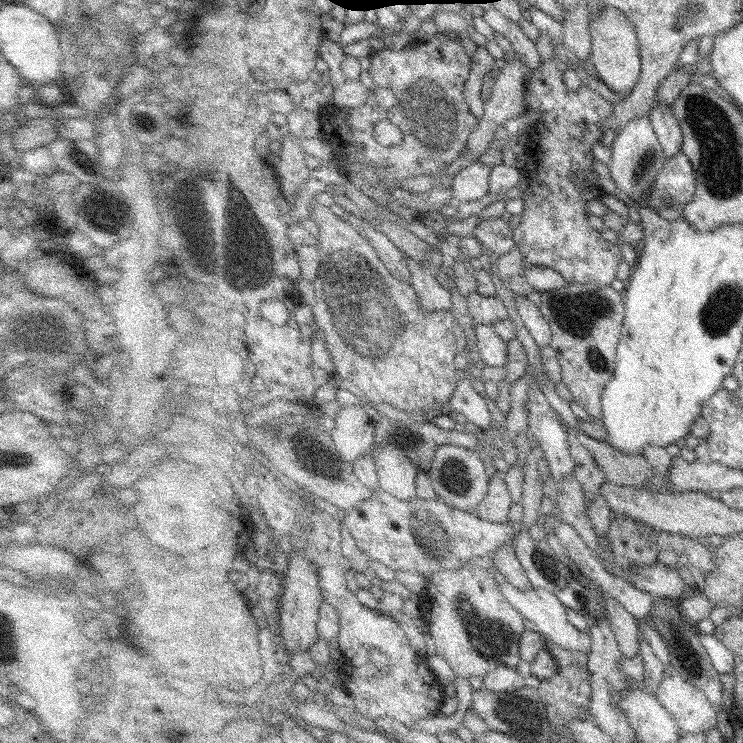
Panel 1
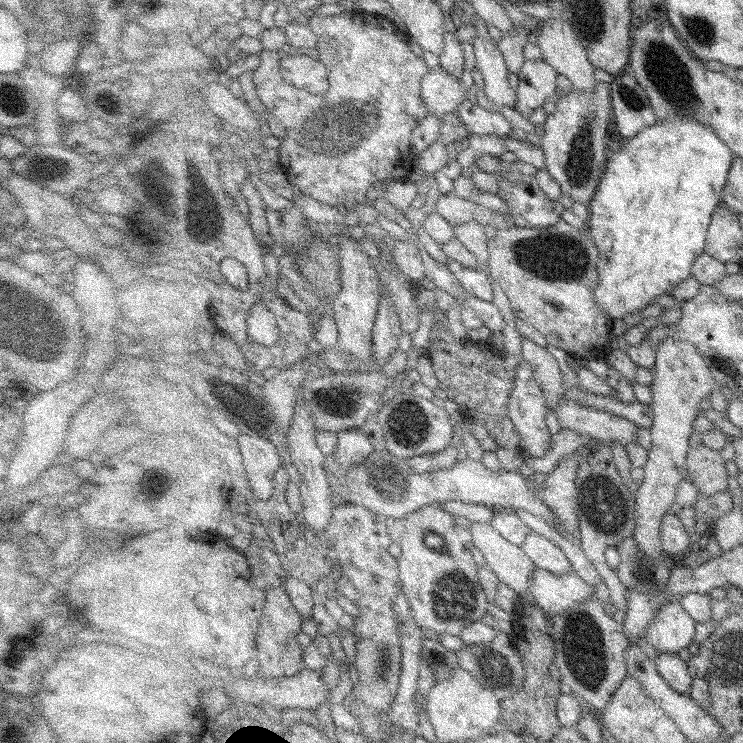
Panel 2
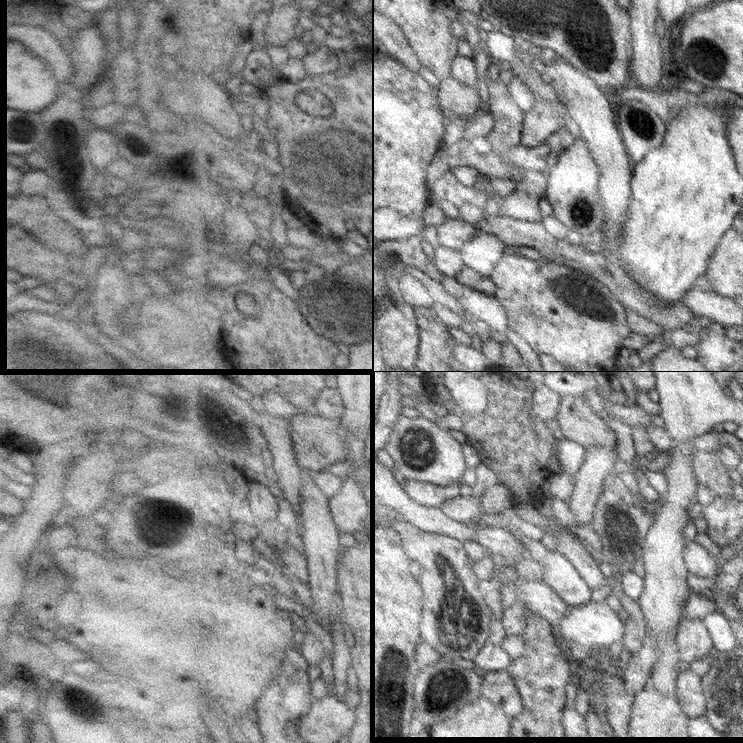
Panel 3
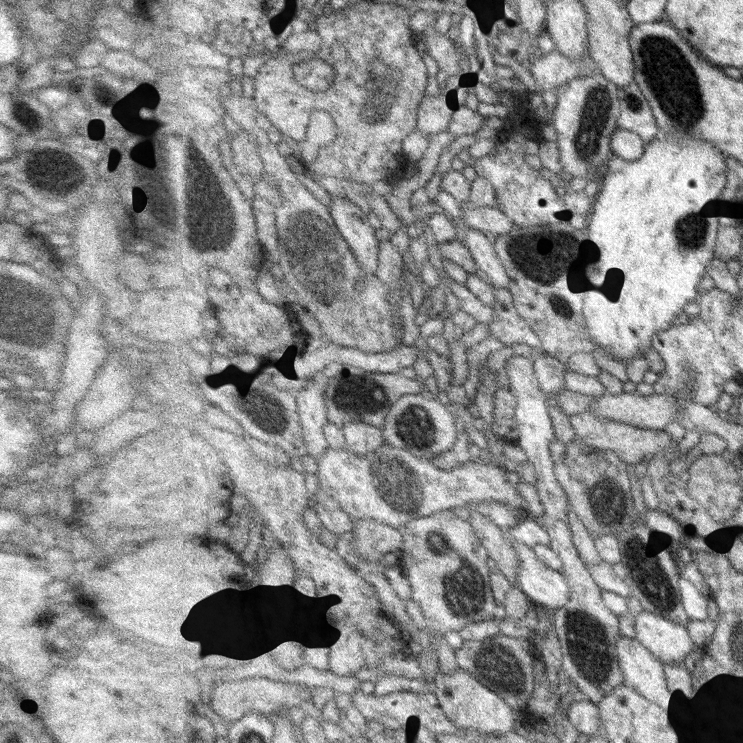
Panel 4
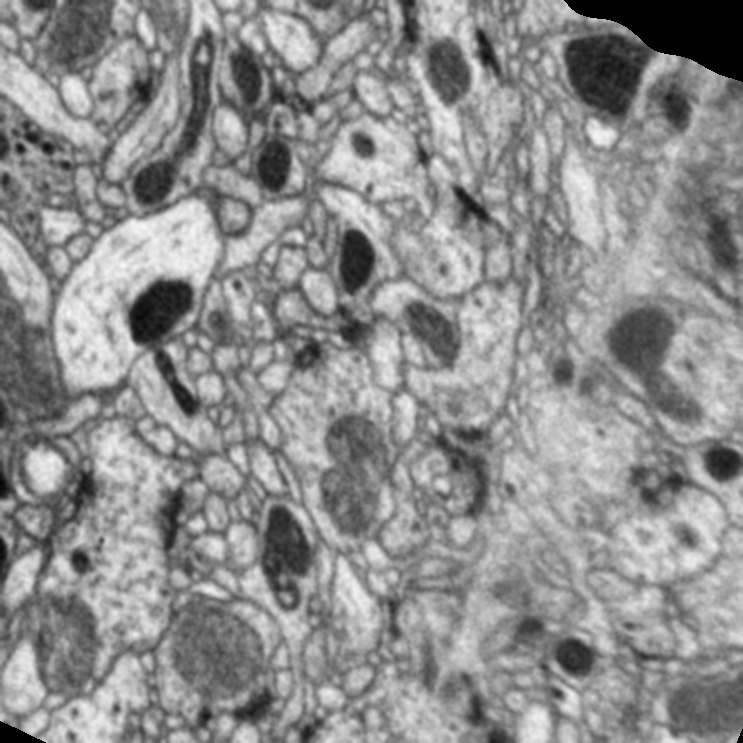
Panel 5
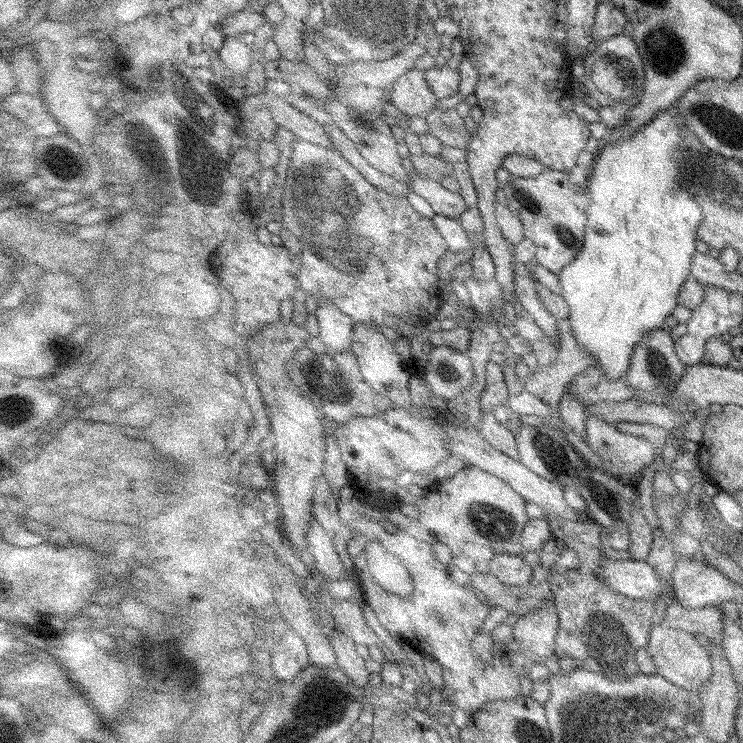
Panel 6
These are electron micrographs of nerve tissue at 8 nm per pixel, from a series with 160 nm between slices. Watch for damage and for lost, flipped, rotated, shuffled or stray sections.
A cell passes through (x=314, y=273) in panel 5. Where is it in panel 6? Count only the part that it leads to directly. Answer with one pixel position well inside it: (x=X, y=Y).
(x=448, y=373)

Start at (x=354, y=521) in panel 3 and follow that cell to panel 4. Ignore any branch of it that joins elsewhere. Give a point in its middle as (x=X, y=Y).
(x=363, y=439)

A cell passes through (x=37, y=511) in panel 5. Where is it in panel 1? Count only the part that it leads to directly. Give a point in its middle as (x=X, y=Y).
(x=669, y=130)

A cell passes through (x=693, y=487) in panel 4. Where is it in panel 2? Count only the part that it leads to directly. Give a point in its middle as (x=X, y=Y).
(x=710, y=473)

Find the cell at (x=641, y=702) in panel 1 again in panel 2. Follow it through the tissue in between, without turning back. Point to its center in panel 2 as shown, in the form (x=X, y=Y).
(x=700, y=727)

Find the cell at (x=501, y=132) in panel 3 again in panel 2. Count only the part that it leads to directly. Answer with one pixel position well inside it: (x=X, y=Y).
(x=491, y=62)

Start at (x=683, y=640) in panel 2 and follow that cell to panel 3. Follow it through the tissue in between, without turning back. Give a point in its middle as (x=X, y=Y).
(x=694, y=641)

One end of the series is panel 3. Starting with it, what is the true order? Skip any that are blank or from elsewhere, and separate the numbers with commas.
3, 2, 4, 1, 6, 5

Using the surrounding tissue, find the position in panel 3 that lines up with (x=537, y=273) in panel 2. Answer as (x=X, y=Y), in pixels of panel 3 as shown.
(x=551, y=303)

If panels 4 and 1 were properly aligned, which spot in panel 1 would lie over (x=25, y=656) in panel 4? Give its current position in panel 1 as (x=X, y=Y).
(x=43, y=687)

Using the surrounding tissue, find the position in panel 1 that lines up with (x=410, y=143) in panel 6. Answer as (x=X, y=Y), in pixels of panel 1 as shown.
(x=456, y=245)

